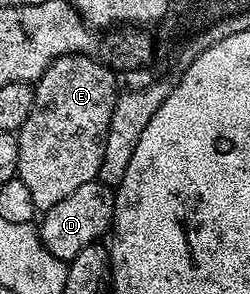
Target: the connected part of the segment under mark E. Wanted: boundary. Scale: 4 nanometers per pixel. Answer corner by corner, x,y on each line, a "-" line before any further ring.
65,55
52,61
33,84
34,108
28,121
16,132
16,178
24,181
24,186
32,192
32,201
39,212
52,209
52,205
71,196
80,185
98,179
112,109
120,94
115,72
100,60
92,55

